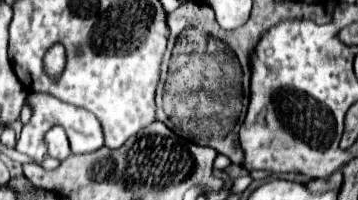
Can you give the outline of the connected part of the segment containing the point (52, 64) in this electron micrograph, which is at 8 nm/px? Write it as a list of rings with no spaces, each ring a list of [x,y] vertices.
[[[60,43],[52,45],[52,47],[46,51],[46,55],[44,55],[44,71],[51,78],[58,78],[60,76],[65,67],[65,63],[65,49]]]

